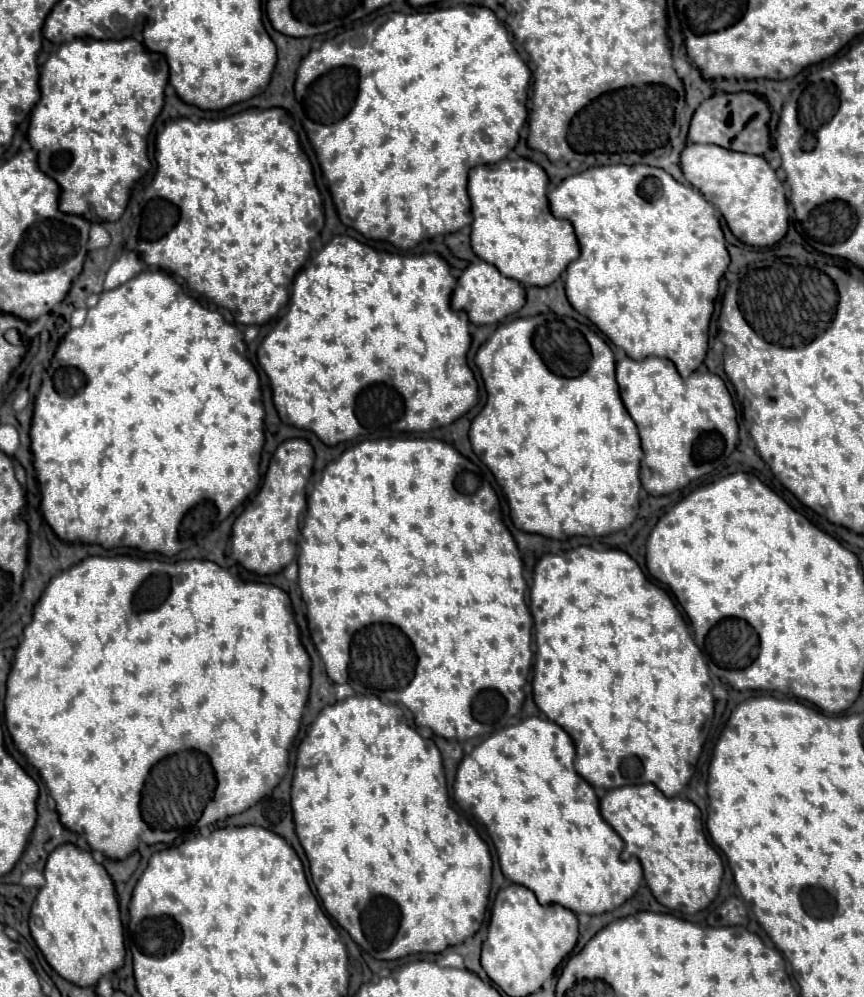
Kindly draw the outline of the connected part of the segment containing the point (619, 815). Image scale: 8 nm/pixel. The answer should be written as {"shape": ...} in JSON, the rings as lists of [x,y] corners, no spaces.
{"shape":[[[651,783],[627,785],[627,787],[609,789],[605,793],[605,797],[601,799],[601,815],[625,841],[625,849],[631,855],[639,857],[643,865],[645,881],[661,905],[669,909],[681,909],[681,913],[697,913],[697,911],[703,911],[717,897],[719,885],[723,879],[723,861],[705,837],[701,811],[695,803],[681,797],[665,797]]]}

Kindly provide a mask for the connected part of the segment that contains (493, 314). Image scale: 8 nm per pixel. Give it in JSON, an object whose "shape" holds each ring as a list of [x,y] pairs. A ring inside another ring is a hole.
{"shape":[[[479,259],[479,263],[473,263],[463,271],[463,275],[459,277],[457,287],[453,291],[453,299],[451,299],[451,307],[467,311],[471,323],[475,323],[475,325],[497,323],[497,321],[505,319],[507,315],[517,313],[523,305],[525,305],[523,285],[515,279],[501,275],[495,265],[481,261],[481,259]]]}

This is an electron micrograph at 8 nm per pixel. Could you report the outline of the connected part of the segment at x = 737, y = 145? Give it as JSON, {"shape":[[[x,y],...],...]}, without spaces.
{"shape":[[[739,91],[739,93],[717,93],[709,99],[705,99],[693,119],[689,129],[689,141],[693,143],[713,143],[731,151],[741,153],[753,153],[763,155],[769,149],[769,119],[771,109],[767,101],[763,101],[757,93],[751,91]]]}

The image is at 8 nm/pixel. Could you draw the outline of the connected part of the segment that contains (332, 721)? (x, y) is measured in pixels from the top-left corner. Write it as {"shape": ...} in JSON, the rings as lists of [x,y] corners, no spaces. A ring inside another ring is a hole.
{"shape":[[[347,697],[343,701],[337,701],[333,705],[327,705],[311,729],[307,731],[307,737],[301,741],[297,751],[297,763],[295,763],[295,777],[291,785],[291,805],[293,805],[293,821],[297,837],[307,853],[313,883],[317,887],[317,893],[323,899],[325,909],[331,917],[337,919],[337,923],[349,931],[353,941],[365,949],[375,959],[399,959],[411,953],[441,953],[443,949],[451,945],[463,943],[467,937],[473,937],[477,929],[483,923],[485,909],[489,903],[489,889],[491,889],[491,853],[487,841],[479,835],[479,831],[461,817],[449,803],[447,793],[447,779],[445,769],[441,761],[441,753],[437,745],[429,739],[425,741],[415,727],[407,723],[407,713],[399,705],[383,703],[379,697]]]}

